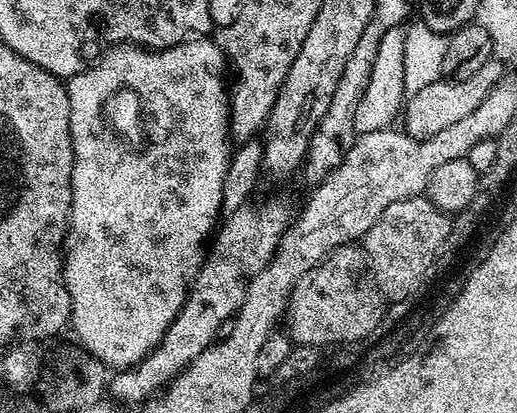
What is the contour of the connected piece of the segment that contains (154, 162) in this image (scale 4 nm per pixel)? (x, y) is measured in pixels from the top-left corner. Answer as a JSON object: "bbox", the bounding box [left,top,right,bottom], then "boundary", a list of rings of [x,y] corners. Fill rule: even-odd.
{"bbox":[62,38,234,370],"boundary":[[[193,38],[183,40],[181,44],[175,44],[169,48],[145,48],[135,42],[125,42],[119,46],[109,47],[107,50],[109,52],[93,68],[92,65],[85,67],[83,72],[67,77],[66,80],[68,101],[70,102],[68,129],[72,139],[72,201],[68,211],[68,226],[62,249],[62,287],[68,292],[71,304],[70,332],[80,339],[79,347],[87,355],[99,360],[105,368],[123,370],[133,368],[139,360],[146,358],[158,347],[160,339],[164,337],[166,330],[179,314],[180,308],[188,296],[189,288],[196,281],[196,275],[199,274],[200,267],[204,265],[206,259],[206,245],[222,216],[220,213],[222,188],[226,181],[228,164],[232,162],[234,148],[230,143],[228,122],[230,84],[227,79],[224,81],[226,57],[215,39]],[[124,84],[136,88],[136,91],[144,97],[144,103],[151,112],[152,122],[155,124],[155,147],[144,155],[129,155],[123,152],[111,127],[105,120],[107,100],[116,95]]]}

